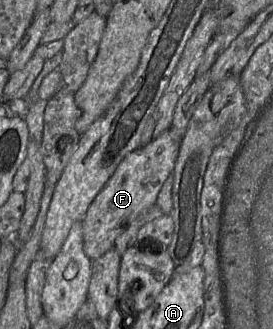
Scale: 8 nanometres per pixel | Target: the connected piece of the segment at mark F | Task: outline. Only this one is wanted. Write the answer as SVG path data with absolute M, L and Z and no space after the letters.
M170 129L147 145L131 151L88 207L83 218L84 252L96 260L114 247L116 238L146 208L154 205L159 191L174 171L182 139L172 136Z

